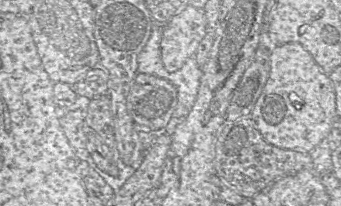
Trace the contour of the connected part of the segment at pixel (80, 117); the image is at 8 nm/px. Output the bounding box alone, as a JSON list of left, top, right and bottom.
[60,109,92,161]

